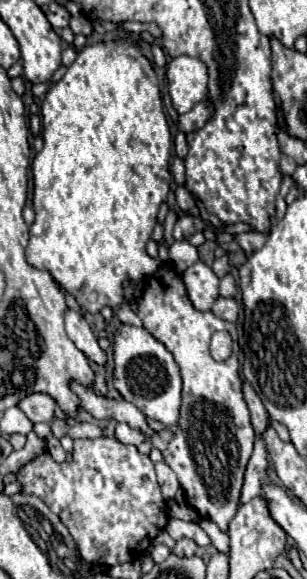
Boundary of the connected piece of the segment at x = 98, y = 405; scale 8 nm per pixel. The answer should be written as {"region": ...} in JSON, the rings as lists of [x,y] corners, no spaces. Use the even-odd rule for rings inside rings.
{"region":[[[70,380],[70,390],[80,398],[80,408],[86,410],[96,420],[114,420],[114,422],[126,422],[130,428],[140,430],[144,436],[154,436],[156,432],[148,426],[144,412],[140,412],[136,406],[132,406],[126,400],[116,400],[110,396],[96,394],[90,386],[84,386],[76,380]]]}

